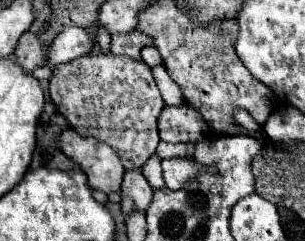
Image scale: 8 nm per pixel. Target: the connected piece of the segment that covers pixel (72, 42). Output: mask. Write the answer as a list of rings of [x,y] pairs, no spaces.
[[[77,26],[67,28],[47,48],[47,66],[55,68],[57,64],[71,62],[79,56],[89,54],[91,48],[93,48],[93,38],[83,28]]]

